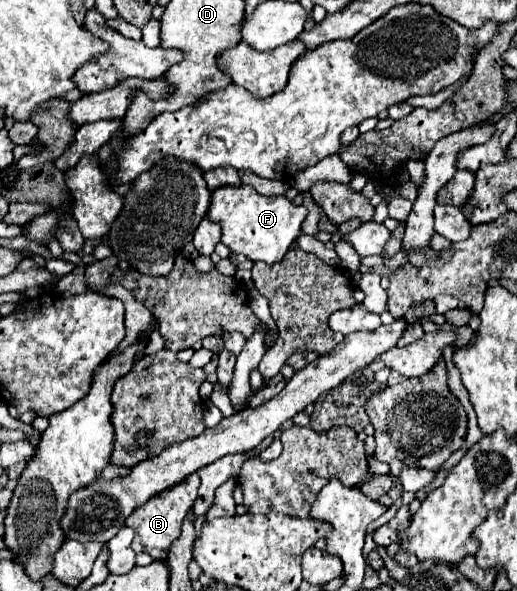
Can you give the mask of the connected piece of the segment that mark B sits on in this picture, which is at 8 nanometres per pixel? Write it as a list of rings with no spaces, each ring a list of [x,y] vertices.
[[[190,474],[184,482],[176,484],[174,488],[164,490],[162,494],[150,498],[146,504],[138,506],[126,518],[126,526],[134,528],[134,532],[136,532],[136,536],[132,540],[132,550],[134,552],[144,552],[144,554],[152,556],[154,560],[166,560],[168,552],[170,552],[170,546],[174,544],[174,540],[182,532],[182,522],[184,522],[186,514],[190,512],[194,500],[198,498],[198,486],[200,486],[198,474]]]

